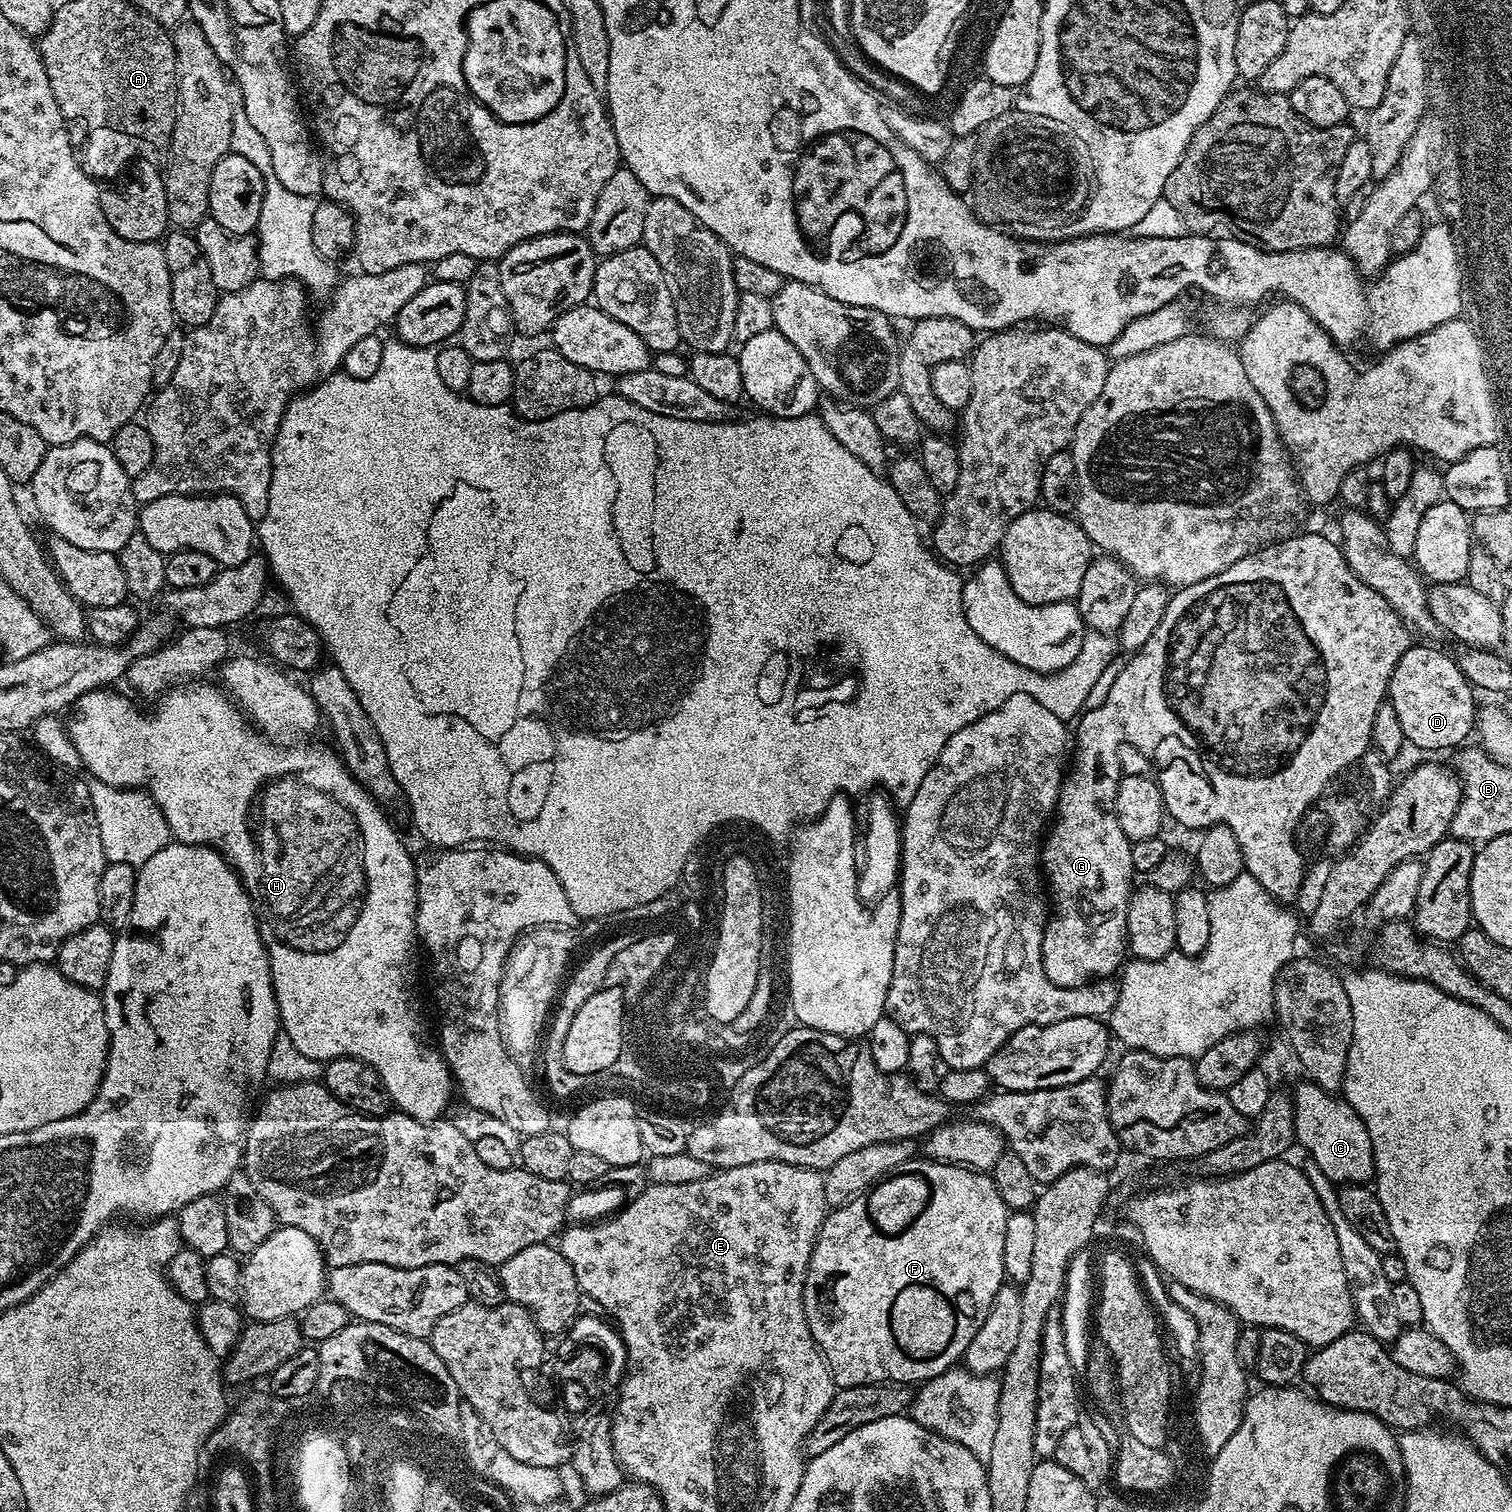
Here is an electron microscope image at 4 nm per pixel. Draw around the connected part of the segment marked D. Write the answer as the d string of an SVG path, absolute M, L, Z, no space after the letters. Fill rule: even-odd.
M1424 642L1417 648L1416 645L1408 647L1402 658L1398 658L1398 666L1394 666L1388 683L1387 699L1394 706L1394 714L1398 714L1398 722L1402 722L1404 739L1411 747L1413 744L1416 748L1452 748L1455 744L1463 745L1463 740L1474 732L1478 701L1472 697L1473 685L1468 683L1455 659L1436 647L1440 646L1429 646Z

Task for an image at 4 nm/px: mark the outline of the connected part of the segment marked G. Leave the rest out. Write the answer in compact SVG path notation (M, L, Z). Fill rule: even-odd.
M1058 800L1055 836L1047 849L1050 919L1044 925L1040 955L1042 970L1054 986L1081 988L1121 971L1128 943L1126 914L1134 891L1132 845L1110 806L1100 820L1064 820L1064 804ZM1096 930L1102 930L1102 942L1088 942Z

